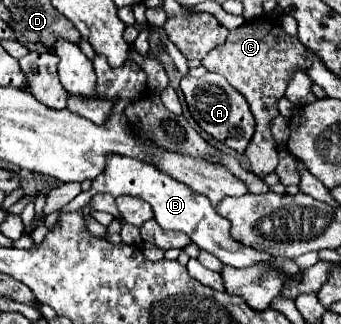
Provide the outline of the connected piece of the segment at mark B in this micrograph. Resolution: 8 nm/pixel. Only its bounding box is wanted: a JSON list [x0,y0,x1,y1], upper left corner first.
[46,156,302,280]

